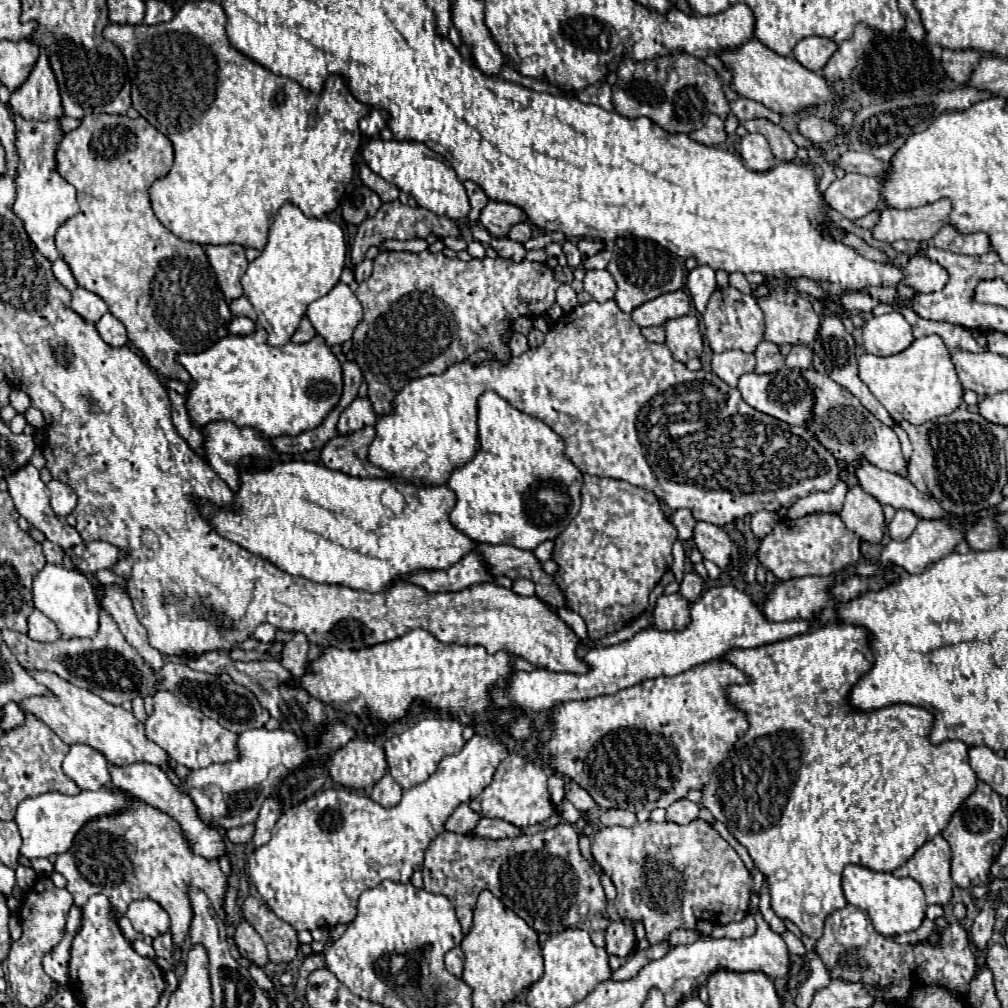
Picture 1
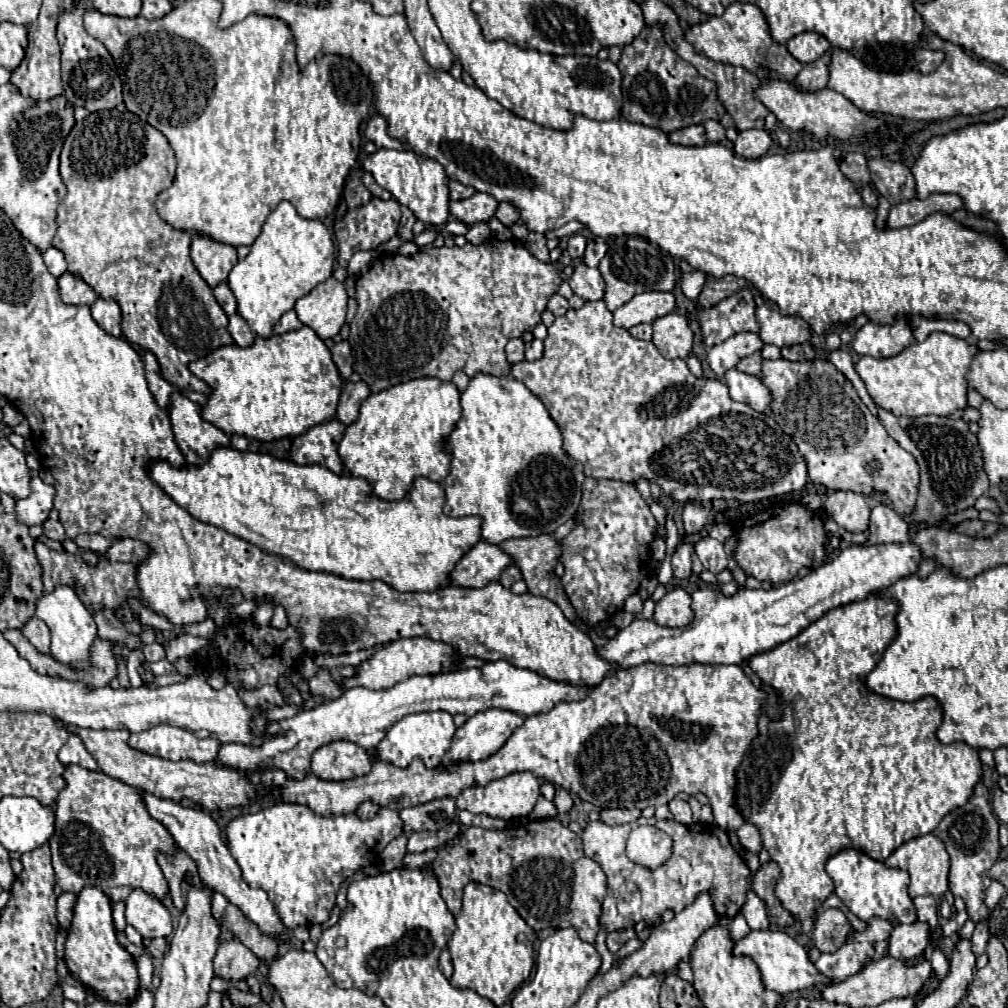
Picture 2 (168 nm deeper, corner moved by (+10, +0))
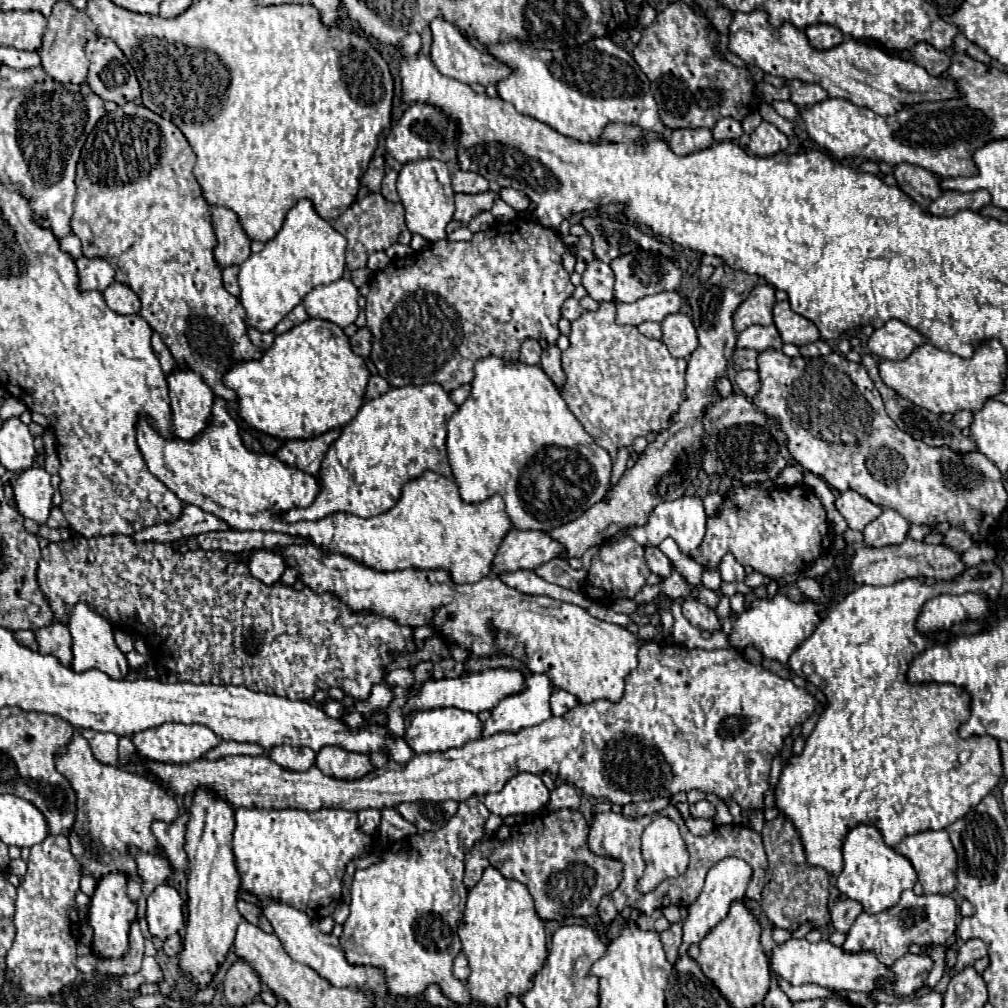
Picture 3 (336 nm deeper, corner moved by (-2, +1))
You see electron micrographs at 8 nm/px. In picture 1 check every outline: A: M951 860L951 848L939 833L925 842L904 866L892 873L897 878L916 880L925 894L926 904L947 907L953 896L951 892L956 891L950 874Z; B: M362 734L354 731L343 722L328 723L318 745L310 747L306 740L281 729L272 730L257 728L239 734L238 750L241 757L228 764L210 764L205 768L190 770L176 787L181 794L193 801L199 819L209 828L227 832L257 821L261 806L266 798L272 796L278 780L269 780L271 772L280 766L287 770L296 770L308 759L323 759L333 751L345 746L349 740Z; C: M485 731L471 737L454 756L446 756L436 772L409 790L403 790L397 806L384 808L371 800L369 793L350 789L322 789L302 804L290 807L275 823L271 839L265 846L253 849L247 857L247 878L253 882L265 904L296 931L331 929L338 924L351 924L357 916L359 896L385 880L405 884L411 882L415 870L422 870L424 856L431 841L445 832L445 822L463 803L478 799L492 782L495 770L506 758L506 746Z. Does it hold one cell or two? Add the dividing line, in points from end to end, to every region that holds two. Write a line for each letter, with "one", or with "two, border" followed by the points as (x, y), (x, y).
A: one
B: one
C: one

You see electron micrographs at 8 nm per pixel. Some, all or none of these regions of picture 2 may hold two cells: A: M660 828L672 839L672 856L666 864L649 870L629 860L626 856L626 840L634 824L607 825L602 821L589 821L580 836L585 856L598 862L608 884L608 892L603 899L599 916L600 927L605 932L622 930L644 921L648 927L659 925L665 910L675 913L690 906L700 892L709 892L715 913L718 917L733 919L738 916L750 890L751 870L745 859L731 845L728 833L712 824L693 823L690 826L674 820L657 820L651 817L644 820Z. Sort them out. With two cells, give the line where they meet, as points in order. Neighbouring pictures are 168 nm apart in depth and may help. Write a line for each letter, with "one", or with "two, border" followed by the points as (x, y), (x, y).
A: one

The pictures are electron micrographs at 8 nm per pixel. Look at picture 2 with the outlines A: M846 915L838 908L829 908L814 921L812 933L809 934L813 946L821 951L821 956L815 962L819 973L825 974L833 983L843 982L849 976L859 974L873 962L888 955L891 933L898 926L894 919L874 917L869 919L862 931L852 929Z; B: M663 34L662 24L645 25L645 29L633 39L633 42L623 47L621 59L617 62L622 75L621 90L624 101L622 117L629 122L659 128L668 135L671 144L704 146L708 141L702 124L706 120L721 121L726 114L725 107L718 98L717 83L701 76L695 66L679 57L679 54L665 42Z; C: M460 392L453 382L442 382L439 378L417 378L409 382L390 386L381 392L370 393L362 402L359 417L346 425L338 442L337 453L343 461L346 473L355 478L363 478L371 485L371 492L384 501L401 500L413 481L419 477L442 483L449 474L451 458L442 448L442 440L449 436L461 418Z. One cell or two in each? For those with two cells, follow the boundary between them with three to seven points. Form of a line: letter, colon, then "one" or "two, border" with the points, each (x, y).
A: two, border (851, 928), (846, 939), (837, 949), (821, 953)
B: two, border (701, 125), (699, 123), (686, 125), (675, 129), (668, 135)
C: one

